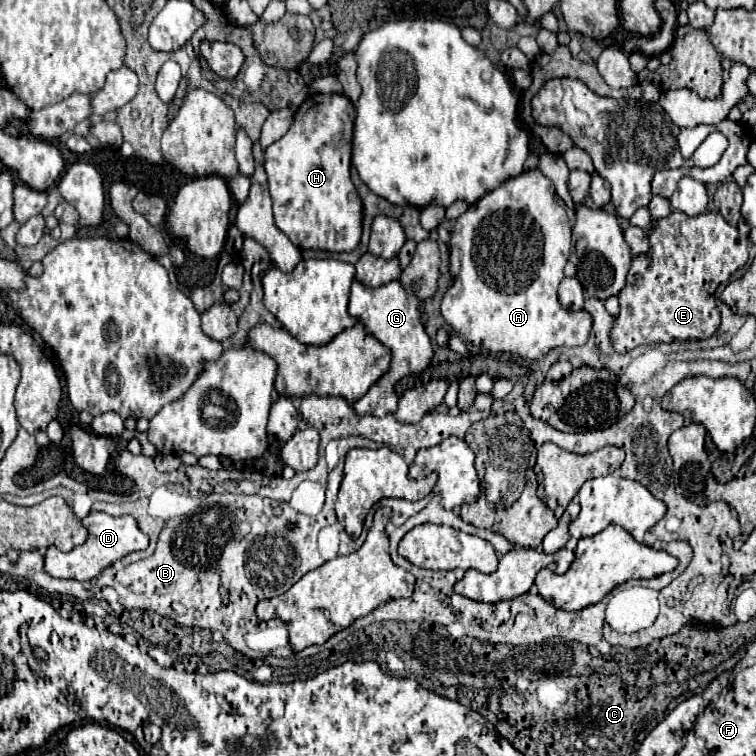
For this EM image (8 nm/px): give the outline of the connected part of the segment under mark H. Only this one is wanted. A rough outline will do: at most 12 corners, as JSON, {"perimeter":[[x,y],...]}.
{"perimeter":[[310,95],[264,151],[278,229],[350,253],[354,105]]}

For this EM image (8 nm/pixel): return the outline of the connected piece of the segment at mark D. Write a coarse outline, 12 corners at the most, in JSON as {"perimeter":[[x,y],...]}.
{"perimeter":[[88,513],[86,543],[48,547],[44,571],[90,581],[148,547],[134,517]]}

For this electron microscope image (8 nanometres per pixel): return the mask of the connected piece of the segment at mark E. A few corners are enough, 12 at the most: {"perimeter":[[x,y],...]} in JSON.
{"perimeter":[[718,211],[646,231],[612,327],[618,353],[708,339],[748,261]]}

